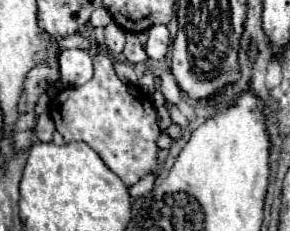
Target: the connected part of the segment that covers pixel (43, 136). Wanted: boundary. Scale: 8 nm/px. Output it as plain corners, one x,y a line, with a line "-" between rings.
45,113
37,119
37,139
43,141
43,143
49,143
51,141
51,135
55,131
55,125
51,121
51,117

